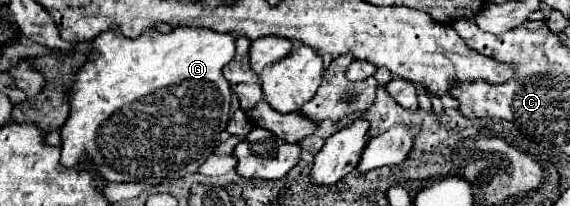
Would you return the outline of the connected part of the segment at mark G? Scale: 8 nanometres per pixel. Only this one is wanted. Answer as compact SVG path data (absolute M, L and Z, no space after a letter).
M179 27L171 29L169 33L161 31L143 31L137 39L127 39L121 35L119 29L105 31L93 41L93 51L89 53L87 63L77 71L73 85L67 91L67 101L69 101L69 117L65 125L61 127L61 165L65 167L83 167L83 171L93 171L105 181L117 181L117 183L147 183L155 185L157 183L169 183L175 179L185 177L187 173L195 173L201 163L215 151L219 145L219 135L225 131L229 123L229 101L231 101L231 87L227 79L223 77L221 69L233 59L235 55L235 41L229 33L215 33L209 29L195 29L195 27Z

